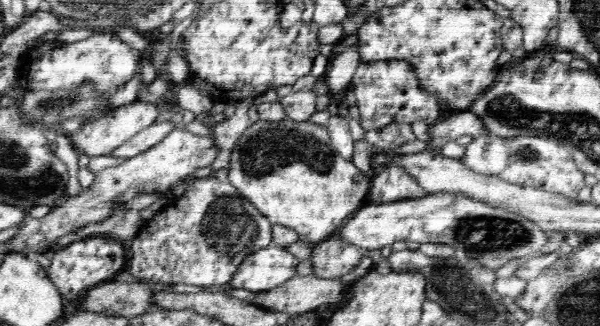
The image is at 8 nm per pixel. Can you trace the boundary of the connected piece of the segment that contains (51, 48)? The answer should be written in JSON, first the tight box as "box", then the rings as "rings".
{"box":[16,34,144,96],"rings":[[[109,34],[93,35],[85,40],[73,43],[61,43],[57,40],[35,45],[20,58],[16,85],[23,91],[34,90],[73,90],[84,81],[91,81],[93,89],[99,95],[111,96],[121,89],[139,70],[144,53],[133,49],[130,44]]]}

